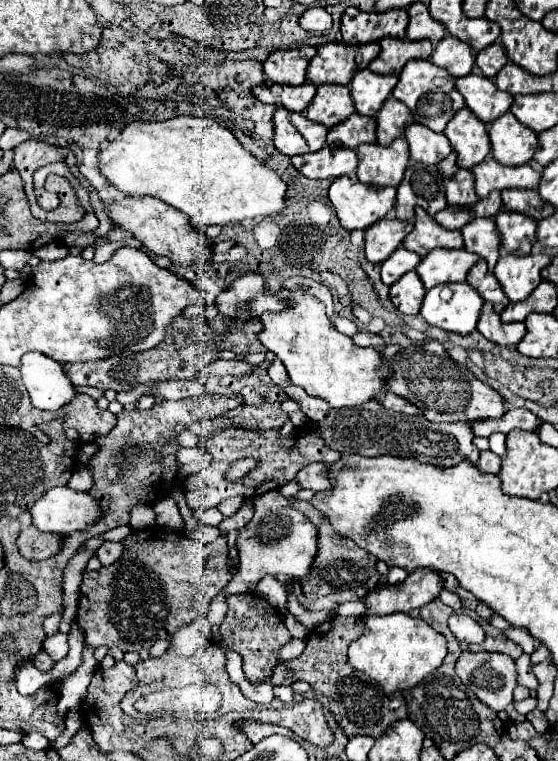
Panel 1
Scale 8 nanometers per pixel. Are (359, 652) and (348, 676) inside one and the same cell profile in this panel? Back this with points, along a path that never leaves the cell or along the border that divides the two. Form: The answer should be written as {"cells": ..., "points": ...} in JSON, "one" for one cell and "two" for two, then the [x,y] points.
{"cells":"two","points":[[364,618],[363,634],[349,644],[349,664],[353,668],[364,672],[373,680],[376,680],[386,693],[402,691]]}

